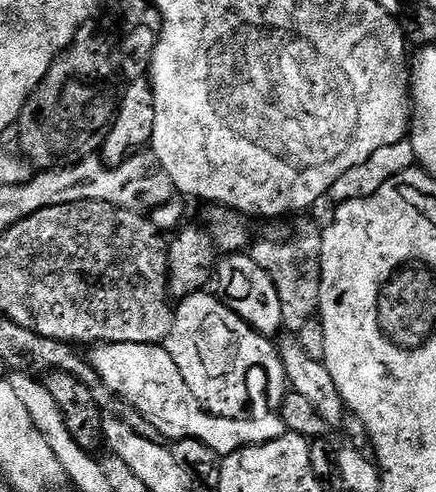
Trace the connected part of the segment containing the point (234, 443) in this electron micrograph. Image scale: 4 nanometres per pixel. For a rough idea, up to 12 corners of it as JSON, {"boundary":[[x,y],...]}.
{"boundary":[[100,344],[88,359],[167,441],[223,457],[280,438],[274,410],[205,412],[162,344]]}

